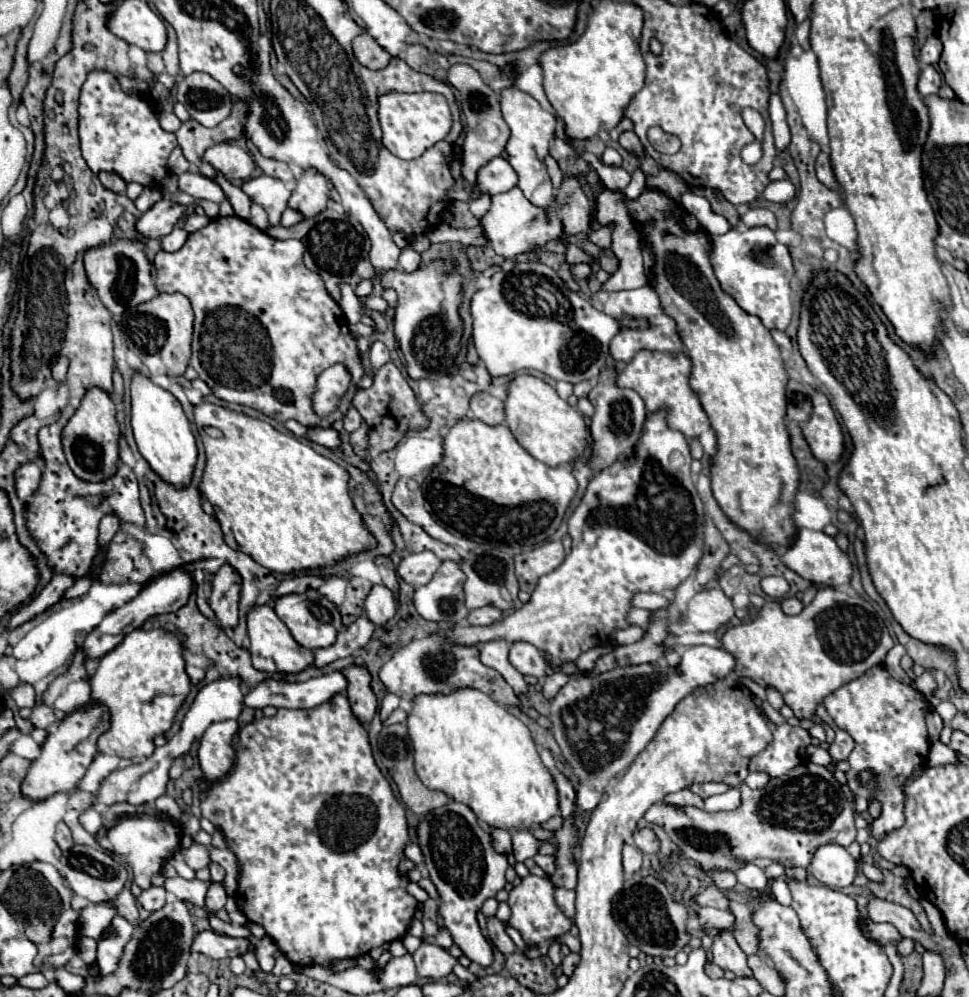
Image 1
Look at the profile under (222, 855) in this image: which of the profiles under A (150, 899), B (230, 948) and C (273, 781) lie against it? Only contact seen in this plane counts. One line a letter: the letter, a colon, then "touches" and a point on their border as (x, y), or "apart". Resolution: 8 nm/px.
A: apart
B: apart
C: touches (237, 866)

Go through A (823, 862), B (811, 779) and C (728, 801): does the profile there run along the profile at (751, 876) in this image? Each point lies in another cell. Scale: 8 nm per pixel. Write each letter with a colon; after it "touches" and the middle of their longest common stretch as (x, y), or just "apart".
A: apart
B: touches (749, 863)
C: apart

